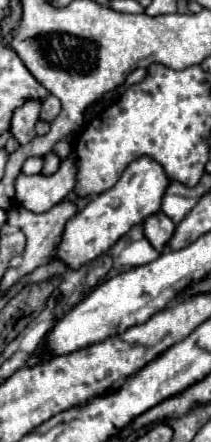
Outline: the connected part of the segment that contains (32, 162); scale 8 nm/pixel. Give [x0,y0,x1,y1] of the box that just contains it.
[23,156,43,174]

